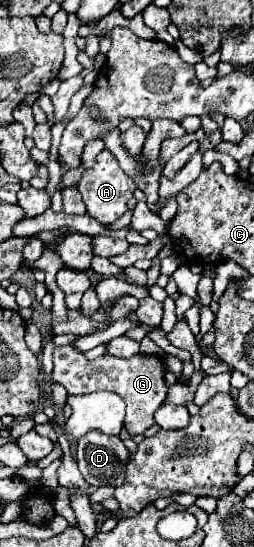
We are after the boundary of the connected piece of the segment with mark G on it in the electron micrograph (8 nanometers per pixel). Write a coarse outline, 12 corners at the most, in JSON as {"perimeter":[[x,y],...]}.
{"perimeter":[[53,351],[53,379],[69,395],[113,391],[131,435],[153,425],[167,397],[155,355],[87,361]]}

